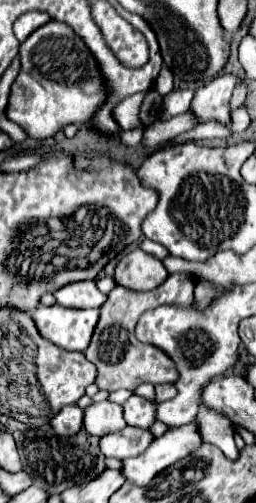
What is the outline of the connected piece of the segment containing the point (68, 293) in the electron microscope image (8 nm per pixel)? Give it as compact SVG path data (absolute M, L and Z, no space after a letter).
M94 280L70 282L54 292L58 304L66 308L100 308L106 302L106 294L102 294Z

